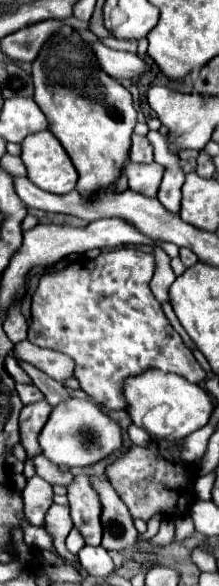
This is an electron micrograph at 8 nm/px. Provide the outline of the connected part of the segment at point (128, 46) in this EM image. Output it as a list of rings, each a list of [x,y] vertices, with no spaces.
[[[107,37],[101,39],[101,42],[109,48],[116,49],[116,50],[124,50],[136,53],[137,52],[137,44],[132,43],[130,41],[122,41],[117,40],[112,37]]]

